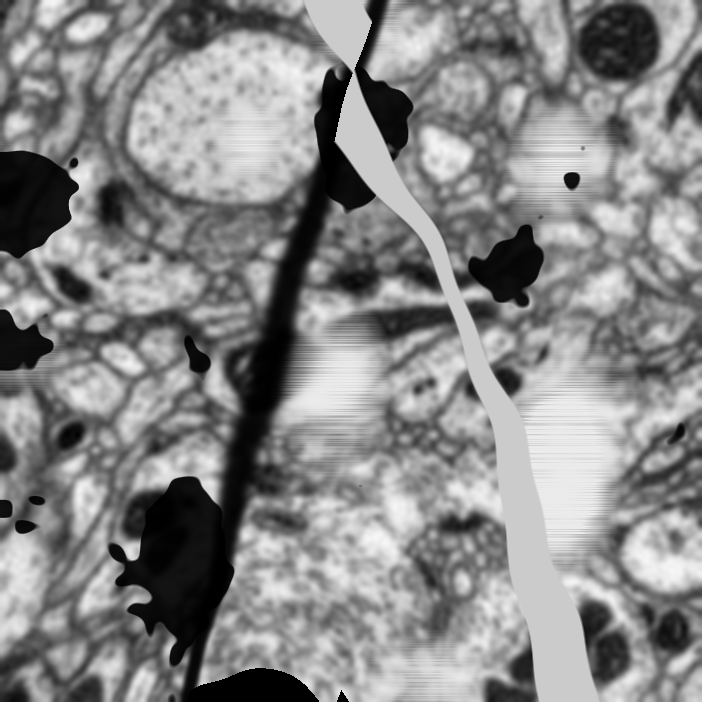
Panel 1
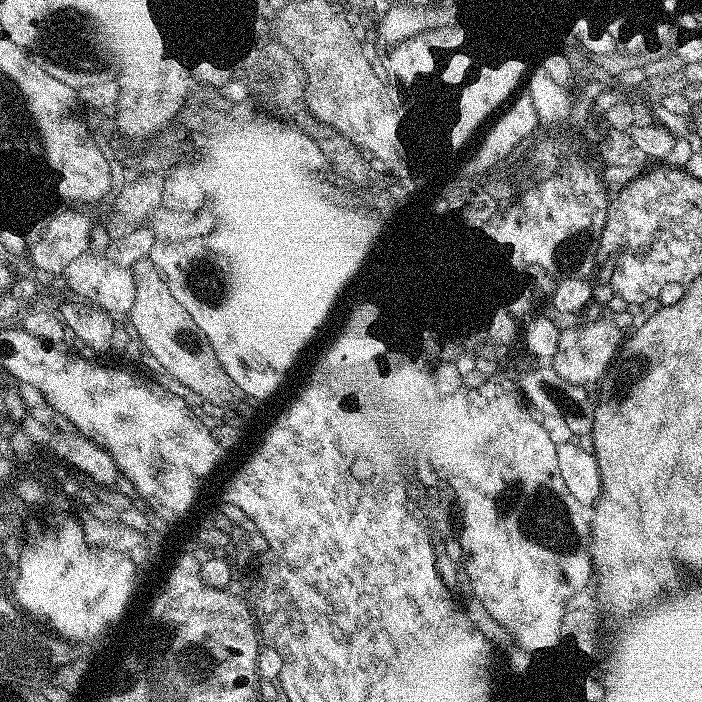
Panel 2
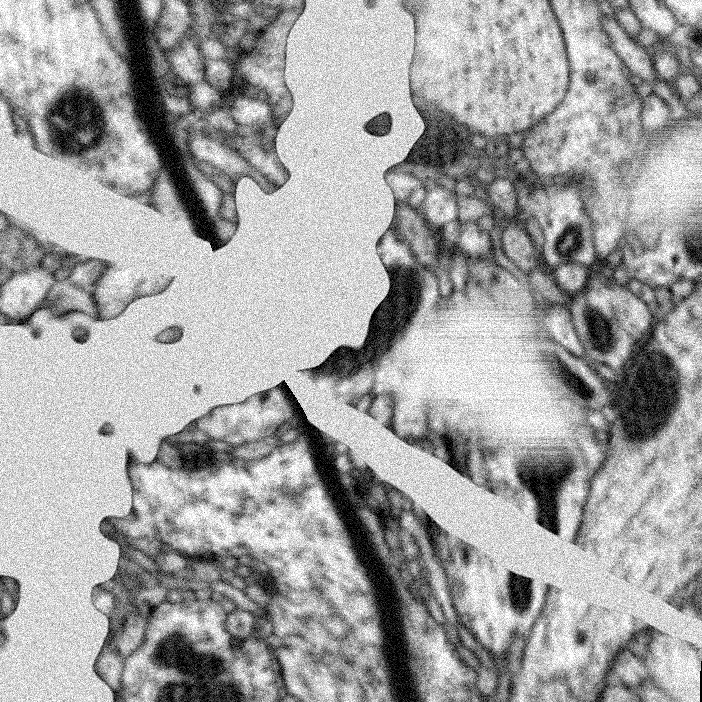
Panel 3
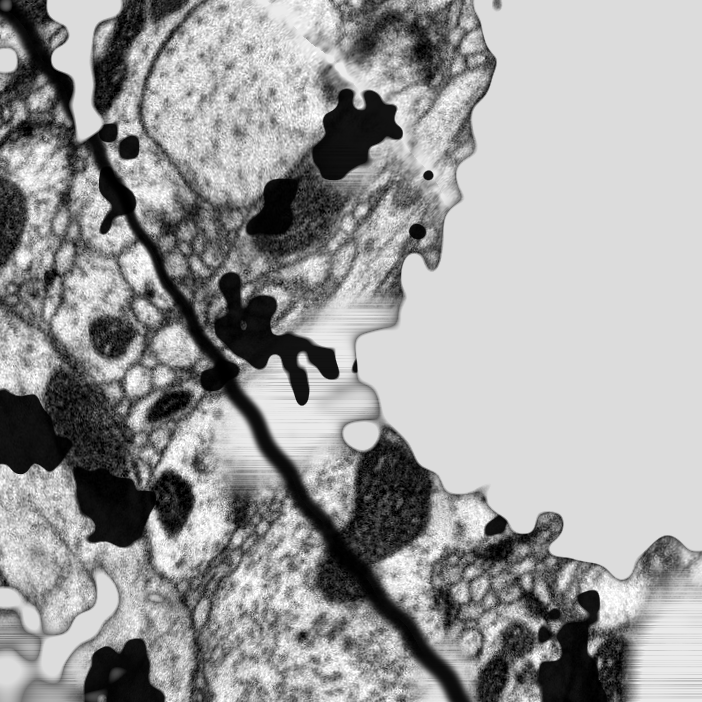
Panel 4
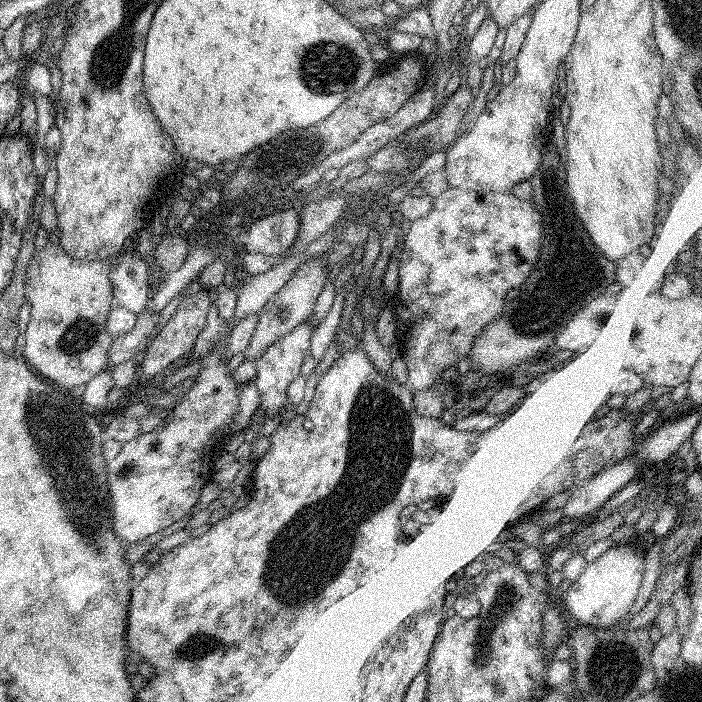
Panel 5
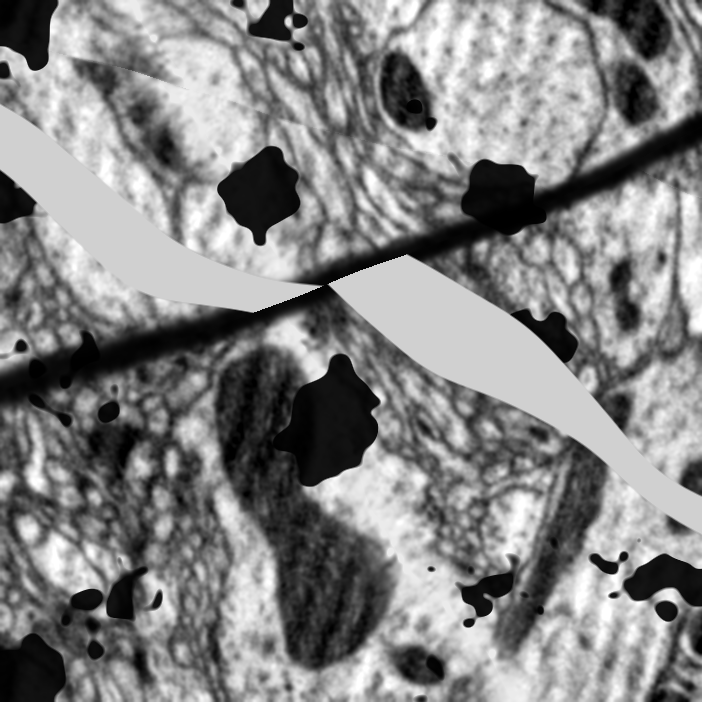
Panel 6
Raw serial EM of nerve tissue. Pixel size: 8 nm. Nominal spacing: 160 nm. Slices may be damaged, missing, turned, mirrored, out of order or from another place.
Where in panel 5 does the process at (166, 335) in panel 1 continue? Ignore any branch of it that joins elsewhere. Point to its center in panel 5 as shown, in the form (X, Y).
(172, 254)

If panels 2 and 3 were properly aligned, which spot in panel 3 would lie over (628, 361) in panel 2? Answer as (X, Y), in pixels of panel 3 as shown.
(653, 350)

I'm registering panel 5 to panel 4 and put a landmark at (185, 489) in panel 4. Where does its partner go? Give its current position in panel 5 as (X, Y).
(152, 464)

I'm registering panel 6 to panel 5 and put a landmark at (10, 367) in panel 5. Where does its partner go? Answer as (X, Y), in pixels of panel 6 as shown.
(670, 344)

